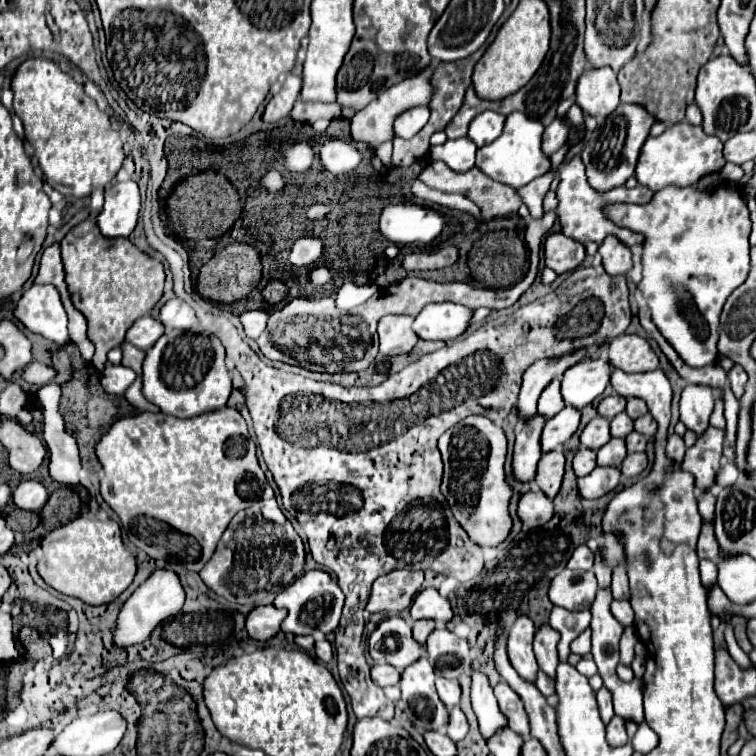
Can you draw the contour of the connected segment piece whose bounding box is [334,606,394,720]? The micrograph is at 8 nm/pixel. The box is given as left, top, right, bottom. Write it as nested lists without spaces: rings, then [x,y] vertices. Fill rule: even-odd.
[[[352,606],[352,610],[344,610],[342,612],[340,626],[336,628],[336,642],[334,642],[334,646],[336,646],[336,658],[338,658],[340,680],[342,680],[346,692],[350,696],[350,704],[352,704],[352,710],[354,710],[356,718],[380,716],[384,720],[392,720],[394,718],[394,704],[386,698],[384,690],[370,680],[370,666],[366,664],[364,650],[360,648],[362,630],[364,630],[364,618],[360,614],[360,608],[354,608]]]

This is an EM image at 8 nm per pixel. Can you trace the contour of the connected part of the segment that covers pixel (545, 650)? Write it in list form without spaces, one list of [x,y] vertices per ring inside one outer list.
[[[542,624],[534,636],[534,654],[536,654],[538,666],[548,676],[556,674],[556,666],[558,666],[556,646],[558,646],[558,642],[560,642],[560,634],[556,634],[556,630],[552,630],[552,626],[548,626],[548,624]]]

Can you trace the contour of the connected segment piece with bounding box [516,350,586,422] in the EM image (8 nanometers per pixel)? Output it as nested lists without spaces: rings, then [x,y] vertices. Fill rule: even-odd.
[[[580,350],[580,354],[566,354],[564,358],[546,358],[546,360],[538,360],[534,362],[522,376],[522,386],[520,386],[520,394],[518,394],[518,404],[516,404],[516,412],[518,418],[522,422],[528,422],[530,418],[536,416],[536,402],[544,390],[544,386],[548,386],[548,382],[554,378],[554,374],[564,372],[568,366],[580,362],[586,356],[584,350]]]

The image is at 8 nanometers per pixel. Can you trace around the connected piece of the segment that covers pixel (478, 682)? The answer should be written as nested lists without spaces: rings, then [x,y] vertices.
[[[478,670],[472,674],[470,698],[472,698],[472,708],[474,708],[474,714],[478,718],[478,726],[480,726],[480,732],[484,738],[490,738],[498,728],[506,726],[504,716],[498,710],[498,702],[492,694],[488,676]]]

